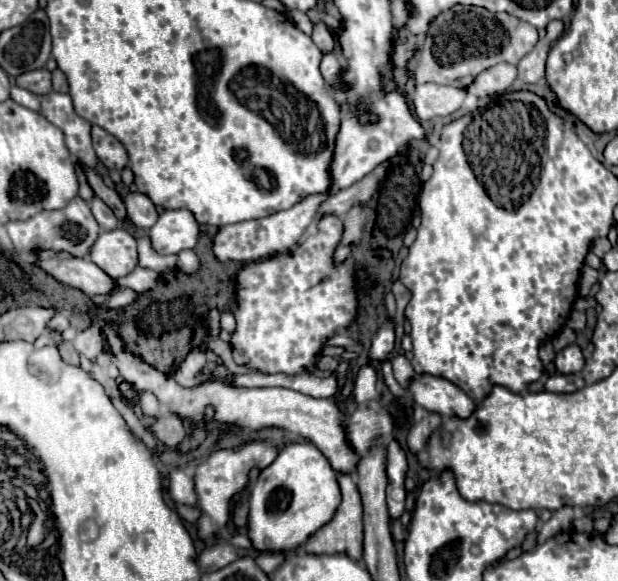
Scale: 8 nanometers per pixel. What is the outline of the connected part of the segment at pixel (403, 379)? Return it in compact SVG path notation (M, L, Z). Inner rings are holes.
M393 355L391 359L393 363L393 373L395 373L395 379L401 383L401 387L407 387L409 381L415 377L415 371L409 363L409 359L405 355Z

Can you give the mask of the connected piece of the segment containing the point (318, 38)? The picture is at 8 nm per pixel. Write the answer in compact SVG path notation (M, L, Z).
M323 21L315 23L311 39L313 39L313 43L315 43L323 53L333 53L335 45L337 45L337 39L335 39L333 31L331 31Z

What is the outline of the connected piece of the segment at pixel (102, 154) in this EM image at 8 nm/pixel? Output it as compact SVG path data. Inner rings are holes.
M93 125L91 135L93 135L93 149L95 149L99 161L107 169L121 171L127 165L127 151L121 145L121 141L117 141L111 133L107 133L105 129L101 129L97 125Z

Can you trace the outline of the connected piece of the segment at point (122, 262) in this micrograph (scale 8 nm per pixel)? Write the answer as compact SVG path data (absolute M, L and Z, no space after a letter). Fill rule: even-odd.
M125 229L101 233L91 247L91 261L111 277L129 275L139 265L135 237Z

